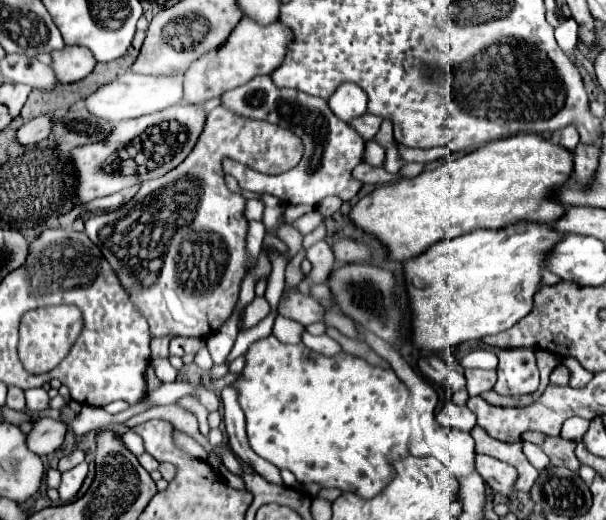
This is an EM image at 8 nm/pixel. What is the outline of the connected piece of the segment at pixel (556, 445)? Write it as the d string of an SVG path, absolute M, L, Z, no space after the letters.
M525 432L525 434L521 434L521 438L539 444L555 466L567 466L571 470L579 468L579 460L575 458L575 452L573 452L575 450L575 442L563 440L561 436L553 438L553 436L537 434L537 432Z

